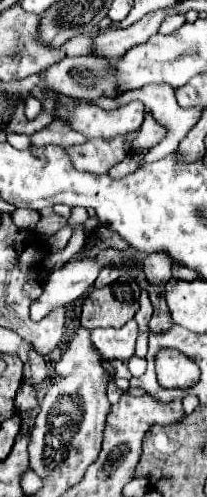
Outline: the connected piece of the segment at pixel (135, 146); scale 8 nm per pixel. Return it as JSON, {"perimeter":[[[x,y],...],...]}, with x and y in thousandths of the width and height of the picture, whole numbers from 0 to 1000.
{"perimeter":[[[705,223],[705,231],[696,231],[696,247],[686,247],[686,256],[667,260],[657,276],[638,280],[628,296],[638,296],[638,304],[715,300],[715,296],[763,292],[792,276],[802,276],[802,256],[763,252],[763,247],[744,243],[734,227],[725,227],[725,223]]]}

